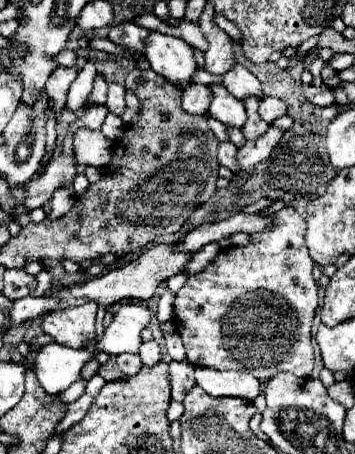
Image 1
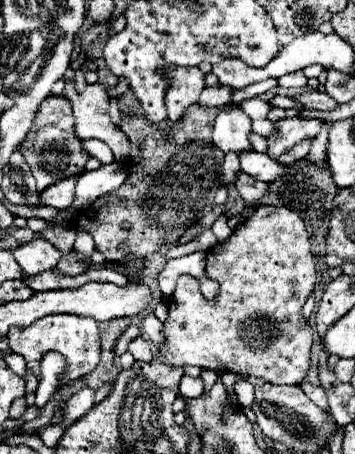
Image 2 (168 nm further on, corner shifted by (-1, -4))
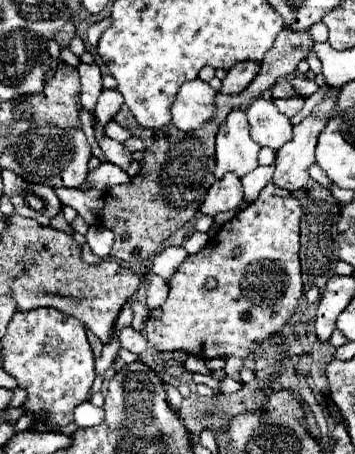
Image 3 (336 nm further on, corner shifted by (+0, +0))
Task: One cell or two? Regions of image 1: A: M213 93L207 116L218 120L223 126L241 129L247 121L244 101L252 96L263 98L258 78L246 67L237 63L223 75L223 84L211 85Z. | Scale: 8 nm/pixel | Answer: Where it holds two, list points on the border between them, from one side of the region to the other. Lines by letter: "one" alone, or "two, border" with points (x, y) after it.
A: two, border (223, 84), (229, 92), (243, 102)

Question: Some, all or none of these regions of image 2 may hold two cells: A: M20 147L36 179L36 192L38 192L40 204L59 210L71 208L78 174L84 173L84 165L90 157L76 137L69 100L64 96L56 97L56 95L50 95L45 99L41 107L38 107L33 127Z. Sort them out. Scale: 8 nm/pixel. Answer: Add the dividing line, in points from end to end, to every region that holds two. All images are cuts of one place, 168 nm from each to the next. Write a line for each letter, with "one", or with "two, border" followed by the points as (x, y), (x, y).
A: two, border (77, 175), (73, 174), (60, 178), (45, 187), (38, 194)

